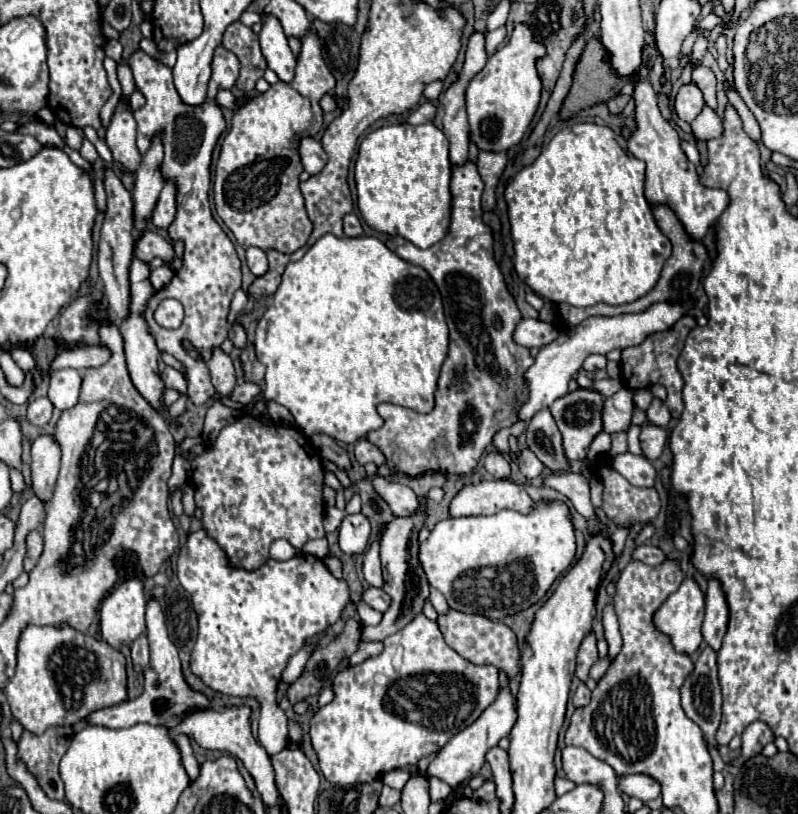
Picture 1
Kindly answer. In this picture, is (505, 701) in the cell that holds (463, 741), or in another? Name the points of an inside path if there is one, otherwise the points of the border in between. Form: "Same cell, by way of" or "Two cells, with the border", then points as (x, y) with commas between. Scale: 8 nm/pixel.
Same cell, by way of (481, 726), (503, 718)

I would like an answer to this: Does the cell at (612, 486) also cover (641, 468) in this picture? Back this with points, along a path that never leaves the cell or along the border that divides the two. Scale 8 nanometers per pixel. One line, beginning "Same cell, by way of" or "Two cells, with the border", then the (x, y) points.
Two cells, with the border (628, 452), (617, 455), (613, 459), (612, 466), (631, 485), (644, 488), (654, 487)

